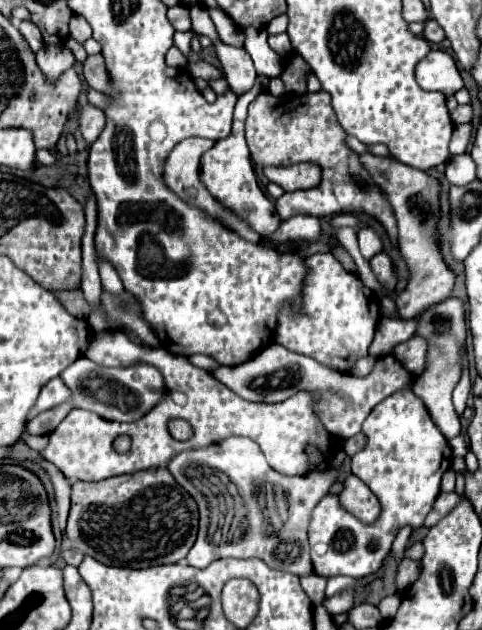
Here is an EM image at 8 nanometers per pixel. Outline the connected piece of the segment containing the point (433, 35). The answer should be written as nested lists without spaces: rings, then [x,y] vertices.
[[[429,19],[427,23],[425,23],[425,29],[423,29],[423,37],[427,39],[427,41],[431,41],[431,43],[441,43],[443,39],[445,39],[445,31],[441,29],[441,25],[437,23],[437,21],[433,21],[433,19]]]

